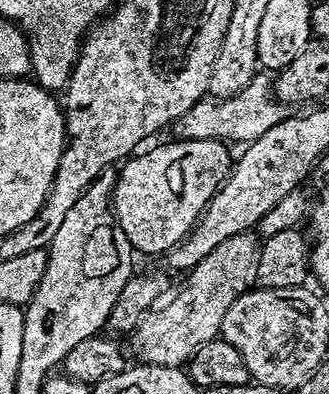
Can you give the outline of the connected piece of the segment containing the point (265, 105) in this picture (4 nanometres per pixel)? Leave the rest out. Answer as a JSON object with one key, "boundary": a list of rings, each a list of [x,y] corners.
{"boundary":[[[255,76],[239,93],[224,101],[215,103],[211,97],[202,97],[200,102],[196,102],[193,108],[175,121],[173,128],[176,132],[174,134],[182,140],[220,139],[224,142],[232,140],[247,144],[258,140],[289,114],[289,107],[274,95],[269,79]]]}

